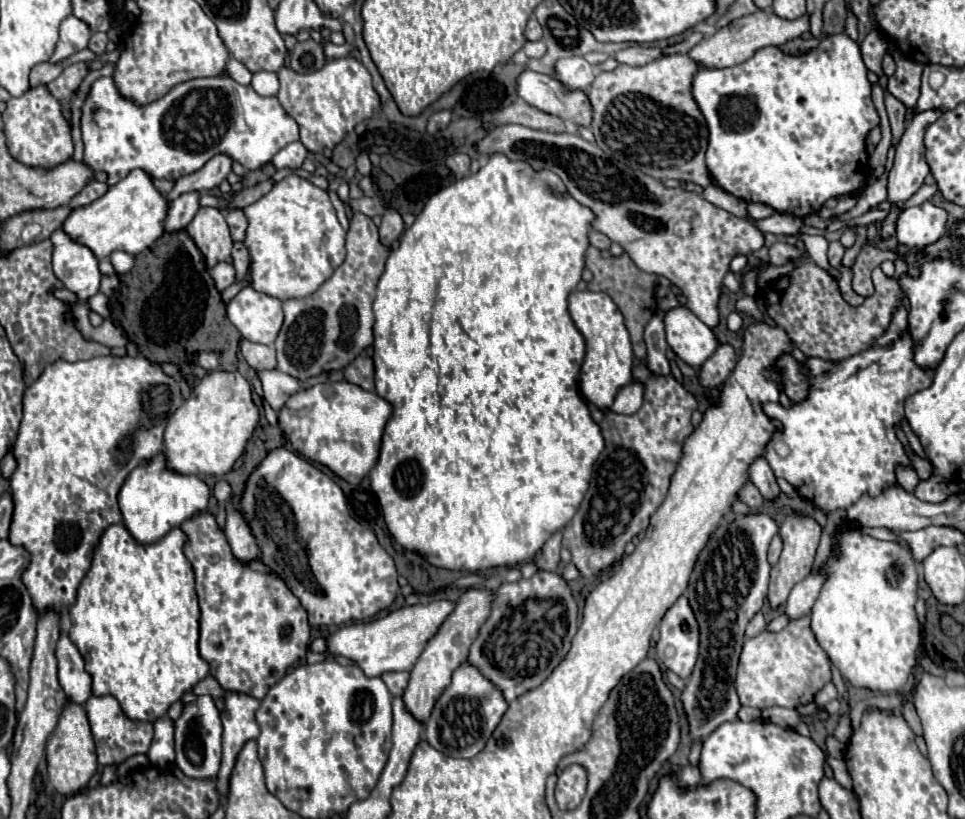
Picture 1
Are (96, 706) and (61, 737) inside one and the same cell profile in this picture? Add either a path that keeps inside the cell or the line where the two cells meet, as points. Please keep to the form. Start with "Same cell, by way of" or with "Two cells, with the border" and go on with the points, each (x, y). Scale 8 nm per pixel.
Two cells, with the border (84, 705), (85, 711), (87, 712), (89, 725), (93, 734), (97, 754), (97, 763), (100, 769)

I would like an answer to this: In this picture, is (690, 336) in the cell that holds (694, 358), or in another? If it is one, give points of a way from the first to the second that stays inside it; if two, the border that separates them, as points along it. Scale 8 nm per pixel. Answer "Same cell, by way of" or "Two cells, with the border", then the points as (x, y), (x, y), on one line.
Same cell, by way of (696, 347)

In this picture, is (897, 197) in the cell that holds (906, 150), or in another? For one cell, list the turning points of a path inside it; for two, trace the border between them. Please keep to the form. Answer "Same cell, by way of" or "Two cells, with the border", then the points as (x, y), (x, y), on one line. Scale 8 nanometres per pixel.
Same cell, by way of (901, 171)

